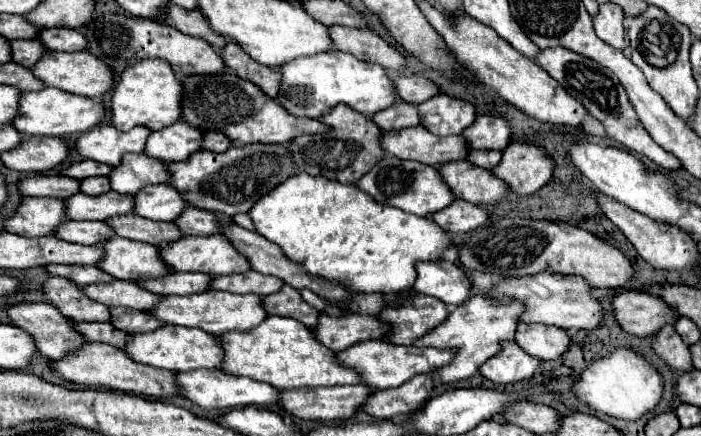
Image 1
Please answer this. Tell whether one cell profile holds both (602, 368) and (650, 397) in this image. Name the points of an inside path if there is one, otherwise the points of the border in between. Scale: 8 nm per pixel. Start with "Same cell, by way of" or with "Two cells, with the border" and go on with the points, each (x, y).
Same cell, by way of (626, 385)

